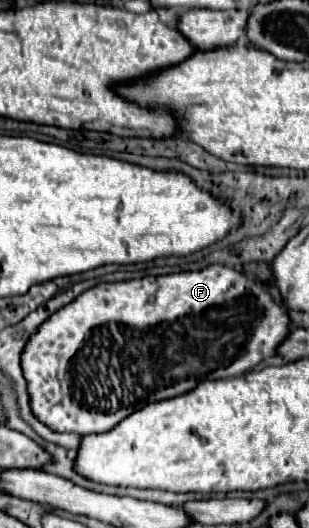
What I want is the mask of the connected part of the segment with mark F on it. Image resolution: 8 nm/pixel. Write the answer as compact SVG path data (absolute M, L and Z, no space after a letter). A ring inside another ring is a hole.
M213 264L197 272L179 272L179 274L167 274L167 276L147 276L141 280L127 280L127 282L113 282L113 284L97 284L83 294L79 294L73 302L51 314L39 330L27 340L23 352L21 352L21 370L27 380L27 392L31 400L31 412L37 420L41 420L47 428L53 432L73 432L79 436L85 434L97 434L107 432L113 426L117 426L123 418L127 418L131 412L137 412L145 408L151 402L159 402L165 398L181 396L183 392L191 392L195 386L199 386L203 380L219 380L219 378L233 378L241 376L243 372L253 370L263 358L275 356L275 348L289 332L289 316L273 300L273 296L267 292L267 288L245 274L231 270L223 264Z

